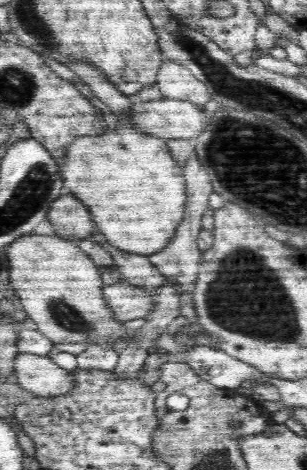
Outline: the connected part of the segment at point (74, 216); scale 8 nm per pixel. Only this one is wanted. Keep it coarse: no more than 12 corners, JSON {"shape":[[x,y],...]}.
{"shape":[[70,194],[52,202],[47,219],[63,239],[90,238],[90,211]]}

